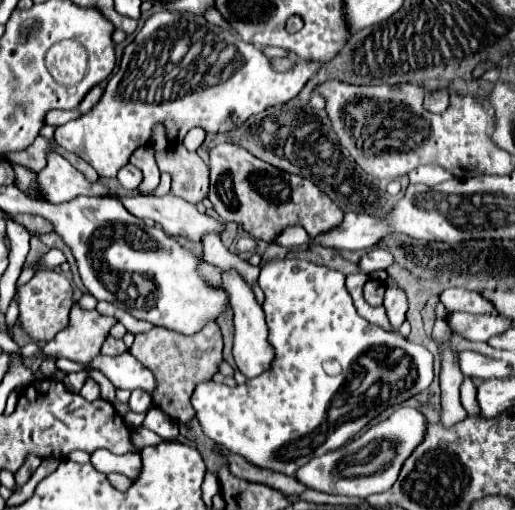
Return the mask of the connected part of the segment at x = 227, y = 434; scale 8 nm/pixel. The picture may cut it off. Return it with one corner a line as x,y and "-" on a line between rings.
286,258
266,262
258,282
264,290
262,308
266,312
268,342
274,348
270,368
234,388
206,380
198,384
192,394
192,408
202,432
214,442
230,448
230,452
244,456
250,464
294,476
298,466
344,446
380,412
402,404
432,384
432,354
424,346
404,340
398,332
388,332
358,316
344,286
342,272
324,270
308,260

